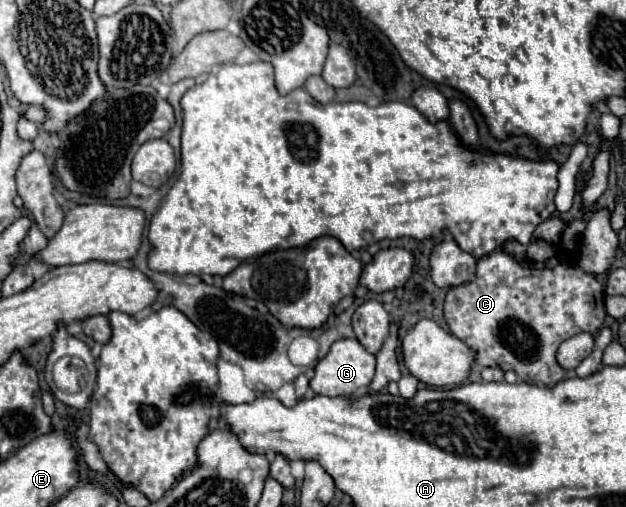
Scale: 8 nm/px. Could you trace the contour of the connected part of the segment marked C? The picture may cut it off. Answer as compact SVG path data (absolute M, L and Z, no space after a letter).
M492 252L496 256L484 256L476 262L476 276L462 286L448 290L444 298L444 318L450 332L466 342L476 352L478 366L496 366L502 370L514 370L524 382L542 382L544 386L554 386L568 376L568 372L558 364L556 350L558 346L578 334L578 332L596 332L604 324L604 286L596 276L586 274L580 266L558 266L554 270L542 270L528 274L522 264L504 252Z

